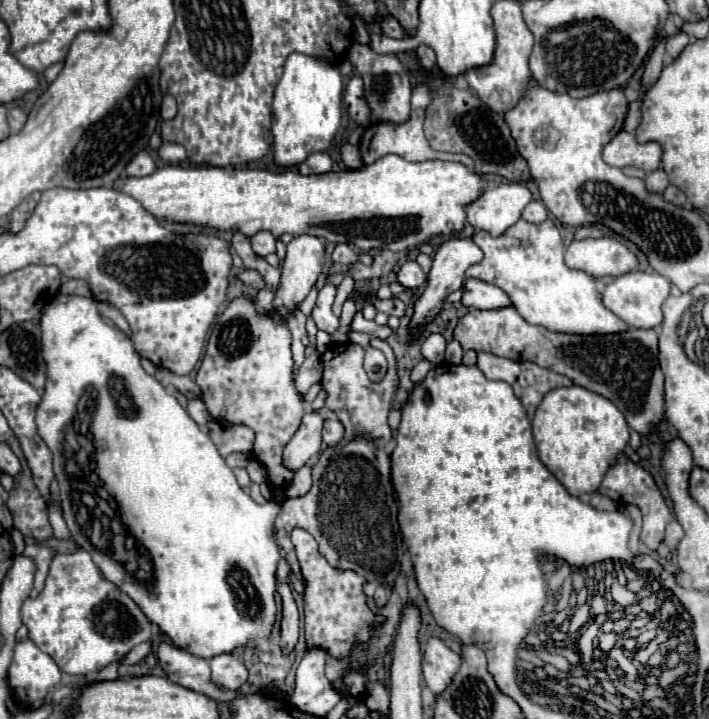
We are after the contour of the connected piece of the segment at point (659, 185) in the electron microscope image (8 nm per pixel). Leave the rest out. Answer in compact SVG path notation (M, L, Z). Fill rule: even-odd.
M659 168L655 172L651 172L647 178L645 178L645 188L649 192L655 192L655 194L661 194L665 188L669 186L669 180L667 180L667 174Z

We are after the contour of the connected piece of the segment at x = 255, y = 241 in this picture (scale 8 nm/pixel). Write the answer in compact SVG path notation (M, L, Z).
M257 232L251 238L251 244L253 244L253 250L259 256L267 256L267 254L273 254L275 252L275 238L269 232Z

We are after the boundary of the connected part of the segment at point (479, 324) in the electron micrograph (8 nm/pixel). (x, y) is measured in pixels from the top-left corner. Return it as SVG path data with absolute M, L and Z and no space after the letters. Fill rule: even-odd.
M505 306L499 310L469 310L457 322L453 336L463 350L489 352L515 362L533 362L571 378L575 384L609 398L625 414L633 430L649 434L657 442L651 428L657 418L663 418L663 372L657 362L655 330L629 328L603 336L549 332L543 326L525 322L513 306Z

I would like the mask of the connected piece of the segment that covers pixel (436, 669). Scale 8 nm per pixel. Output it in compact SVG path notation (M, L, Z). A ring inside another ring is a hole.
M429 638L423 656L423 678L433 694L441 694L449 686L449 678L459 670L461 656L449 650L439 638Z

